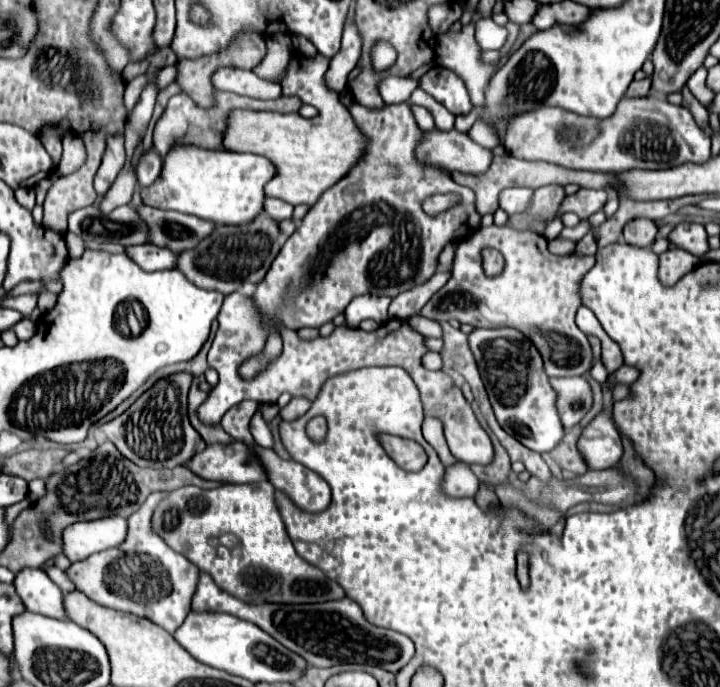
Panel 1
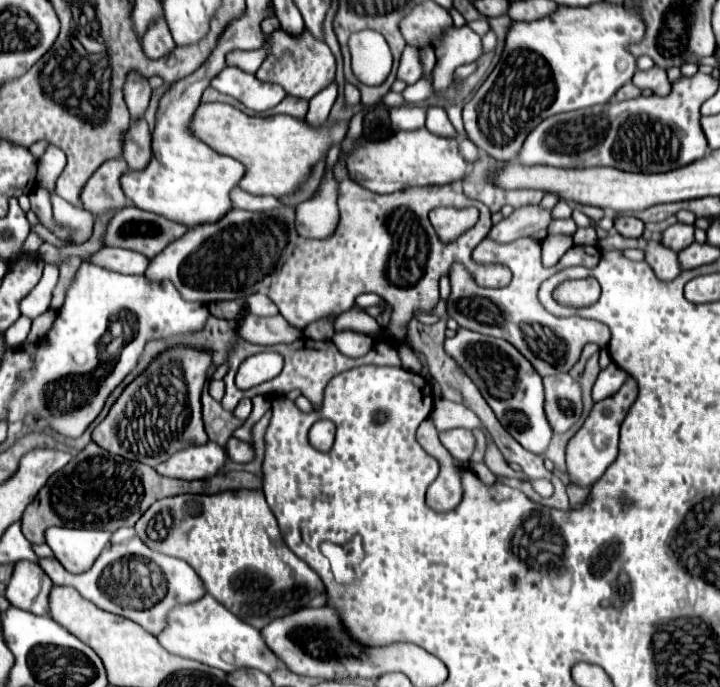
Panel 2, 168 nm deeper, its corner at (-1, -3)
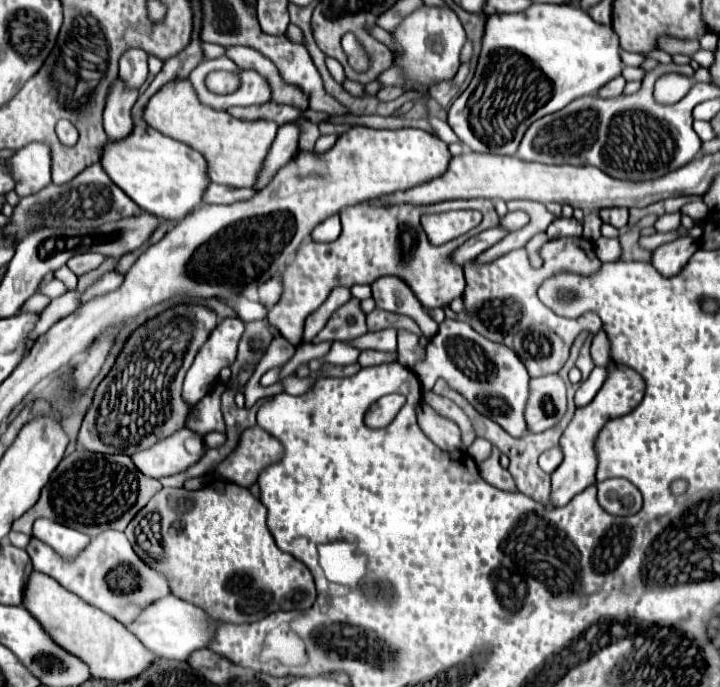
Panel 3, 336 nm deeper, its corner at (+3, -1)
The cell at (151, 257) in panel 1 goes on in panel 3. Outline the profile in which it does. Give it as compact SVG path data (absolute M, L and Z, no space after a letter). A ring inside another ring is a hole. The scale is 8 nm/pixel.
M82 253L82 255L72 257L72 259L68 261L68 267L80 277L80 275L84 275L84 273L88 273L88 271L98 269L106 259L108 259L108 257L104 257L104 255L100 255L100 253Z

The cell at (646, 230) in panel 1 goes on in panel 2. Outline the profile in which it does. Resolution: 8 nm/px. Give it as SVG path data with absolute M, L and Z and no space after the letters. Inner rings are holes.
M616 217L614 229L624 237L640 237L644 233L644 223L636 217Z

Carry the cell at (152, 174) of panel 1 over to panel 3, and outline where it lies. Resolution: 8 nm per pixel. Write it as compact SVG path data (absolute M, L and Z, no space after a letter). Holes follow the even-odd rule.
M116 81L112 93L108 95L108 105L104 109L104 131L110 141L126 139L134 129L130 111L138 99L138 93L124 93L120 85L122 81Z

